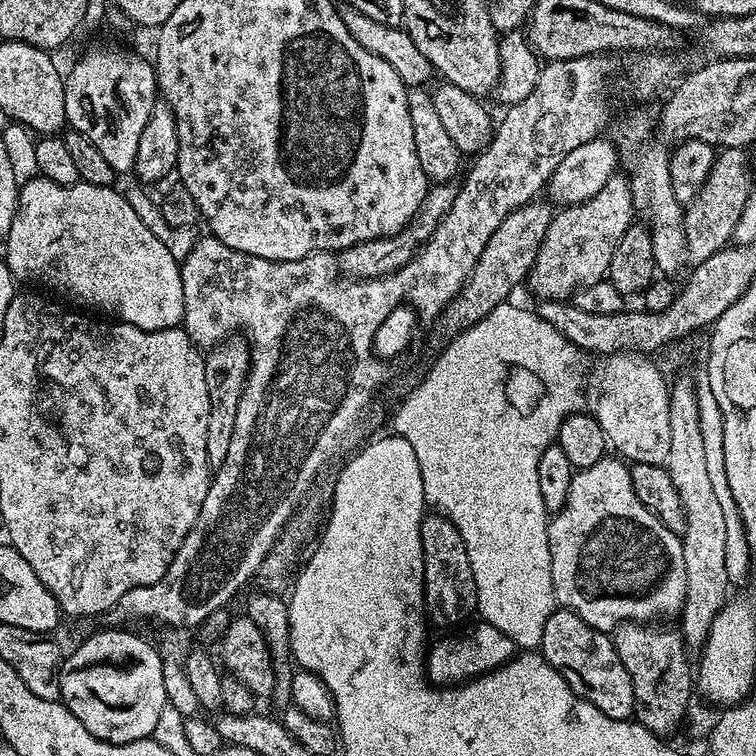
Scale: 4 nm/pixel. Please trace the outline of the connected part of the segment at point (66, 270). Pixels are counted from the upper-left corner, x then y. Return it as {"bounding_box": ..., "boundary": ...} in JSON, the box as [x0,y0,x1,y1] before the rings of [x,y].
{"bounding_box":[6,178,184,332],"boundary":[[[43,178],[23,181],[16,201],[16,216],[12,219],[6,241],[8,269],[17,281],[45,284],[85,304],[80,305],[85,309],[100,314],[113,312],[116,315],[113,317],[121,324],[133,324],[147,332],[175,328],[184,319],[181,261],[175,260],[166,245],[151,233],[146,222],[142,222],[128,203],[125,193],[116,190],[112,186],[94,186],[83,182],[58,186],[58,182]]]}

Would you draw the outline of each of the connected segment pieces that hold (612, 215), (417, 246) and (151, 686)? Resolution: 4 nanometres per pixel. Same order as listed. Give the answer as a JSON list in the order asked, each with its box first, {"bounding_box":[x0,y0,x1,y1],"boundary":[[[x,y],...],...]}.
[{"bounding_box":[526,174,634,301],"boundary":[[[614,174],[594,198],[561,207],[553,215],[526,281],[526,288],[536,295],[537,301],[567,301],[578,290],[599,284],[607,277],[610,258],[614,258],[622,234],[634,223],[632,201],[627,175]]]},{"bounding_box":[338,182,457,282],"boundary":[[[452,182],[432,184],[427,194],[424,195],[422,206],[418,206],[414,218],[410,218],[410,222],[402,231],[393,236],[358,242],[354,246],[343,249],[338,256],[339,271],[349,281],[355,282],[382,278],[386,274],[394,274],[398,270],[402,270],[402,266],[406,266],[406,262],[414,259],[422,250],[422,246],[426,242],[430,242],[430,234],[434,234],[434,230],[438,230],[438,222],[442,222],[442,218],[446,218],[446,214],[450,214],[450,206],[454,206],[457,191],[457,185]]]},{"bounding_box":[60,626,169,744],"boundary":[[[112,626],[107,629],[109,632],[96,632],[93,636],[88,636],[72,653],[63,657],[60,666],[60,700],[70,710],[70,714],[74,714],[74,718],[78,718],[78,722],[82,722],[82,726],[86,726],[86,730],[90,730],[90,734],[94,734],[94,738],[102,738],[111,744],[125,744],[126,742],[134,742],[135,740],[147,740],[153,735],[152,732],[160,724],[160,715],[163,714],[164,708],[169,707],[166,698],[166,686],[162,683],[162,662],[160,654],[155,643],[147,644],[140,636],[135,636],[132,632],[120,632],[119,627]]]}]

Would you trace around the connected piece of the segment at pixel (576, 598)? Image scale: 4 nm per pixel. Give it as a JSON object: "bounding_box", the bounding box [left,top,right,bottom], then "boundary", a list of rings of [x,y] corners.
{"bounding_box":[548,454,686,633],"boundary":[[[608,454],[594,462],[594,466],[573,471],[566,506],[548,521],[548,549],[557,605],[606,633],[611,633],[619,624],[660,622],[663,616],[679,617],[686,602],[686,562],[682,562],[680,541],[677,533],[666,530],[638,502],[638,494],[634,494],[630,482],[629,465],[623,459]]]}

